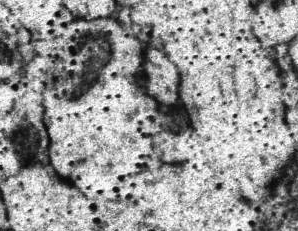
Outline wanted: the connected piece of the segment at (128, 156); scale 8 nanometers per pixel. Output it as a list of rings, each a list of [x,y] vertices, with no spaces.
[[[100,17],[100,19],[72,19],[72,23],[66,27],[64,35],[60,37],[54,37],[50,41],[50,47],[36,55],[30,63],[26,63],[24,71],[32,77],[36,77],[38,81],[44,83],[44,93],[42,93],[42,101],[44,101],[44,123],[46,123],[46,131],[48,131],[48,137],[50,137],[50,165],[54,167],[54,171],[66,179],[68,183],[76,185],[88,199],[118,199],[118,189],[122,189],[126,185],[126,181],[144,171],[154,159],[156,159],[156,153],[154,153],[154,145],[152,145],[152,137],[154,137],[154,115],[158,104],[148,93],[146,89],[142,87],[140,83],[140,73],[142,73],[142,53],[144,53],[144,47],[146,43],[144,41],[138,41],[134,35],[128,35],[124,33],[118,23],[112,19],[112,17]]]

